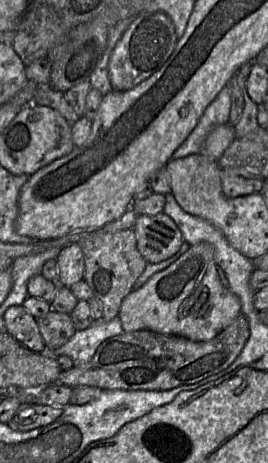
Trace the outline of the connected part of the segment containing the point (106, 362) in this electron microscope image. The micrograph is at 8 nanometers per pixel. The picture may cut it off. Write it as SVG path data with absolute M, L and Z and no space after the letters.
M243 313L209 341L192 341L150 330L123 332L103 341L91 360L62 371L55 384L94 386L102 390L170 390L197 383L227 369L241 353L250 335Z

